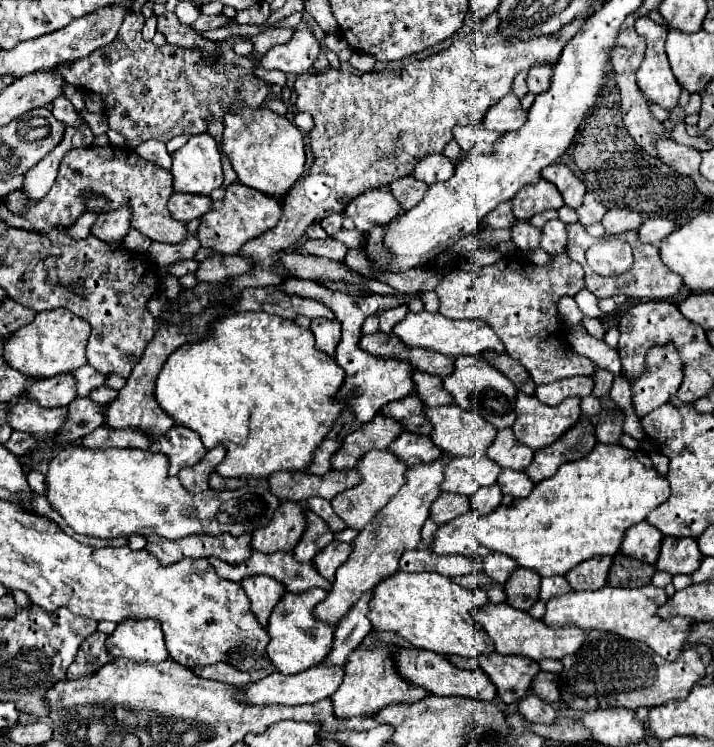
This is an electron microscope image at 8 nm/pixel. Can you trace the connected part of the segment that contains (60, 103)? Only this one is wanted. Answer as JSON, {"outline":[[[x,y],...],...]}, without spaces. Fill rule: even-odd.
{"outline":[[[56,98],[52,102],[52,114],[56,120],[60,120],[66,126],[86,126],[86,122],[82,120],[82,116],[78,114],[78,110],[72,106],[72,102],[68,98]]]}

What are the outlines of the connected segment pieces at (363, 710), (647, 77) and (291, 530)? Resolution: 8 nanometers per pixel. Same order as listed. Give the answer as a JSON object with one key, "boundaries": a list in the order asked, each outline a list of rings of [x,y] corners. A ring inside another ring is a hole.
{"boundaries":[[[[358,648],[348,656],[348,662],[344,666],[344,680],[336,694],[332,696],[332,704],[334,716],[346,720],[356,716],[372,716],[374,712],[378,714],[386,706],[414,704],[420,702],[424,696],[426,690],[408,684],[396,674],[394,664],[390,662],[388,648]]],[[[638,18],[636,32],[642,34],[648,42],[646,56],[636,72],[638,88],[650,102],[658,104],[660,108],[672,110],[678,104],[680,86],[670,70],[670,64],[668,64],[668,58],[664,52],[664,42],[666,42],[668,30],[664,26],[652,22],[650,18]]],[[[282,502],[266,528],[252,532],[252,548],[258,552],[292,552],[304,528],[306,508],[298,502]]]]}

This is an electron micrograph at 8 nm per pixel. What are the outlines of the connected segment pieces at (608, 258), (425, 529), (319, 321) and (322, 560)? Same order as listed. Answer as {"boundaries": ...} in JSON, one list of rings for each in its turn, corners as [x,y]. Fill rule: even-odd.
{"boundaries":[[[[608,238],[590,246],[586,258],[588,258],[588,266],[596,274],[616,276],[616,274],[624,274],[632,266],[632,248],[624,240]]],[[[428,518],[424,523],[421,530],[421,536],[422,536],[422,544],[426,548],[429,548],[430,542],[432,542],[432,538],[438,527],[439,526],[431,518]]],[[[314,318],[310,330],[316,336],[316,348],[328,356],[334,356],[334,350],[340,342],[340,322],[336,318],[334,322],[328,318]]],[[[334,540],[332,544],[328,544],[316,558],[314,558],[314,568],[328,580],[334,582],[334,574],[338,570],[338,566],[342,566],[346,562],[346,558],[350,556],[352,544],[346,542],[338,542]]]]}

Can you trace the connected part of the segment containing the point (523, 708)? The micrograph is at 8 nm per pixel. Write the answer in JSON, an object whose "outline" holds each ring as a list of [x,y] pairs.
{"outline":[[[528,694],[524,696],[520,702],[518,702],[518,712],[528,720],[528,722],[542,722],[542,724],[548,724],[556,718],[556,712],[554,708],[540,700],[538,696],[534,694]]]}

